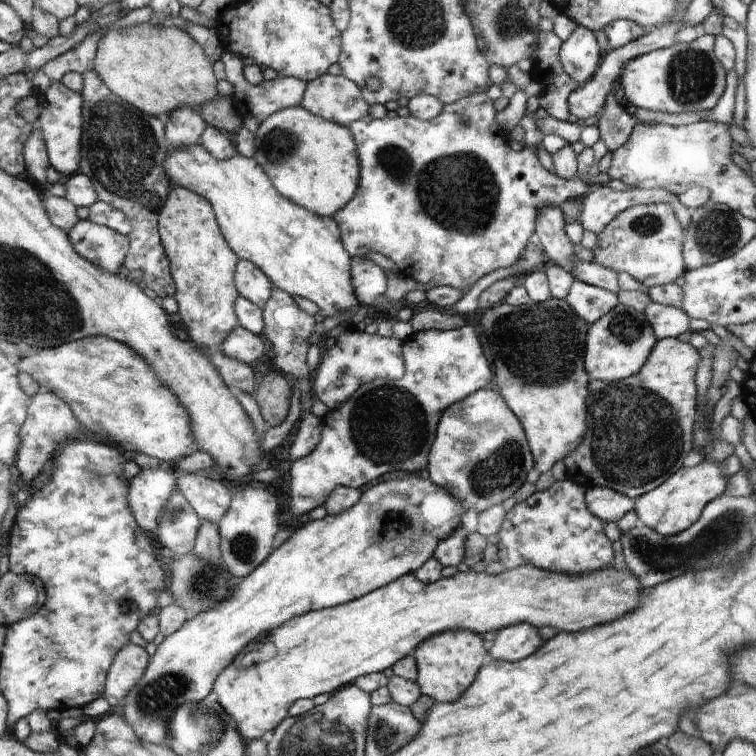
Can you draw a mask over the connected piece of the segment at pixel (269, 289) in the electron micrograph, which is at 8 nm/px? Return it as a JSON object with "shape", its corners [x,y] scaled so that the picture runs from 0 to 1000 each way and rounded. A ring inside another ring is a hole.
{"shape":[[[325,344],[315,347],[312,378],[313,385],[319,386],[320,394],[336,399],[344,410],[348,410],[353,403],[362,384],[361,374],[352,368],[349,360]]]}

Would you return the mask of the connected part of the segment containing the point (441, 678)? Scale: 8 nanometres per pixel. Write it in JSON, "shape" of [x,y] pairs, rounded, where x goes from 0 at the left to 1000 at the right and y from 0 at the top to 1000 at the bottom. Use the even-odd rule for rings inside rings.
{"shape":[[[595,832],[567,843],[545,864],[552,878],[550,905],[558,919],[573,923],[577,930],[601,929],[628,901],[631,889],[651,876],[649,865],[640,860],[638,844],[632,839]]]}

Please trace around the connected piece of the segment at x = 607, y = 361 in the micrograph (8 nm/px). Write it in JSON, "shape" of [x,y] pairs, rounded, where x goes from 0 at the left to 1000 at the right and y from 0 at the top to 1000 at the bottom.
{"shape":[[[819,401],[782,430],[774,466],[774,489],[786,503],[807,507],[825,504],[848,492],[869,452],[862,429],[853,415]]]}

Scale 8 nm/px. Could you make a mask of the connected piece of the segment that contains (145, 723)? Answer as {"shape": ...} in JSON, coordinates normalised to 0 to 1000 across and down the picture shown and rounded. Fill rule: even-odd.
{"shape":[[[554,626],[542,627],[537,632],[529,632],[529,635],[521,635],[516,638],[505,638],[493,646],[487,646],[483,652],[478,653],[476,663],[462,675],[455,675],[452,680],[444,683],[433,681],[426,688],[413,688],[407,690],[399,698],[389,698],[389,705],[373,722],[361,728],[360,735],[349,743],[349,746],[340,749],[328,762],[320,765],[320,770],[308,779],[306,788],[295,794],[278,808],[269,810],[257,817],[251,817],[237,831],[230,839],[221,841],[217,848],[208,854],[208,860],[202,868],[204,876],[198,877],[198,886],[193,888],[193,897],[188,897],[188,902],[183,902],[183,907],[177,906],[177,913],[172,911],[171,918],[159,929],[160,948],[176,963],[177,968],[183,972],[185,979],[190,979],[194,983],[204,983],[208,985],[217,984],[220,976],[222,976],[222,966],[229,948],[229,942],[234,934],[250,931],[263,931],[267,926],[271,926],[272,921],[278,918],[280,913],[280,905],[286,905],[287,897],[307,876],[317,866],[321,860],[325,858],[331,848],[339,847],[347,837],[361,836],[362,832],[370,831],[373,825],[384,820],[386,816],[394,816],[398,812],[417,808],[421,806],[430,806],[431,803],[443,803],[447,800],[455,800],[456,796],[471,794],[474,790],[483,786],[492,784],[493,780],[503,778],[504,775],[513,774],[515,770],[524,769],[525,765],[534,763],[542,758],[550,758],[573,731],[577,730],[577,725],[585,716],[598,709],[604,702],[606,696],[610,696],[611,683],[616,675],[611,669],[610,661],[599,652],[599,649],[590,648],[590,644],[579,643],[571,634],[557,632]]]}

